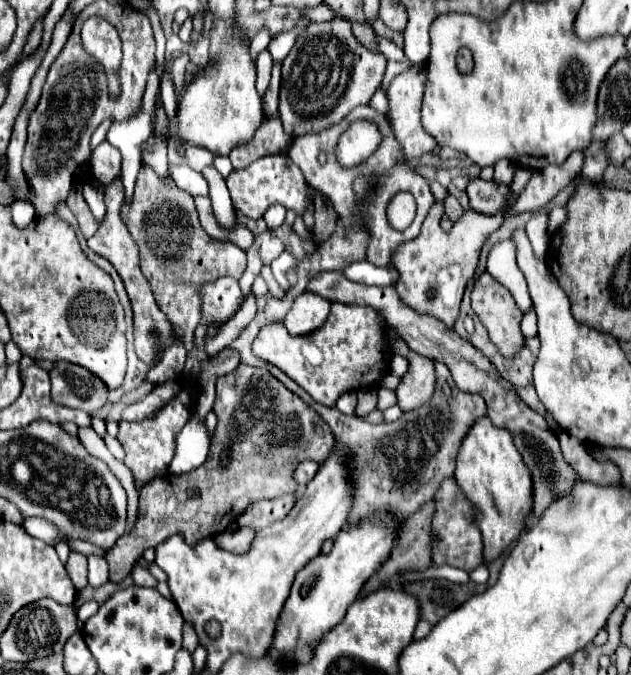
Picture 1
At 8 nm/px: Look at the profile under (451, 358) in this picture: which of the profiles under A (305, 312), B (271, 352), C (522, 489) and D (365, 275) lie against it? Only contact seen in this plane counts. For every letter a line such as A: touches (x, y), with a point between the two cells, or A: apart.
A: touches (319, 295)
B: touches (355, 304)
C: touches (520, 457)
D: touches (363, 283)

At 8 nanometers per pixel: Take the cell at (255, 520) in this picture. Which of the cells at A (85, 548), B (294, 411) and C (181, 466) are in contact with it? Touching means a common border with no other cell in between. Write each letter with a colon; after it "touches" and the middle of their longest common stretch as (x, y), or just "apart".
A: apart
B: touches (262, 499)
C: apart

